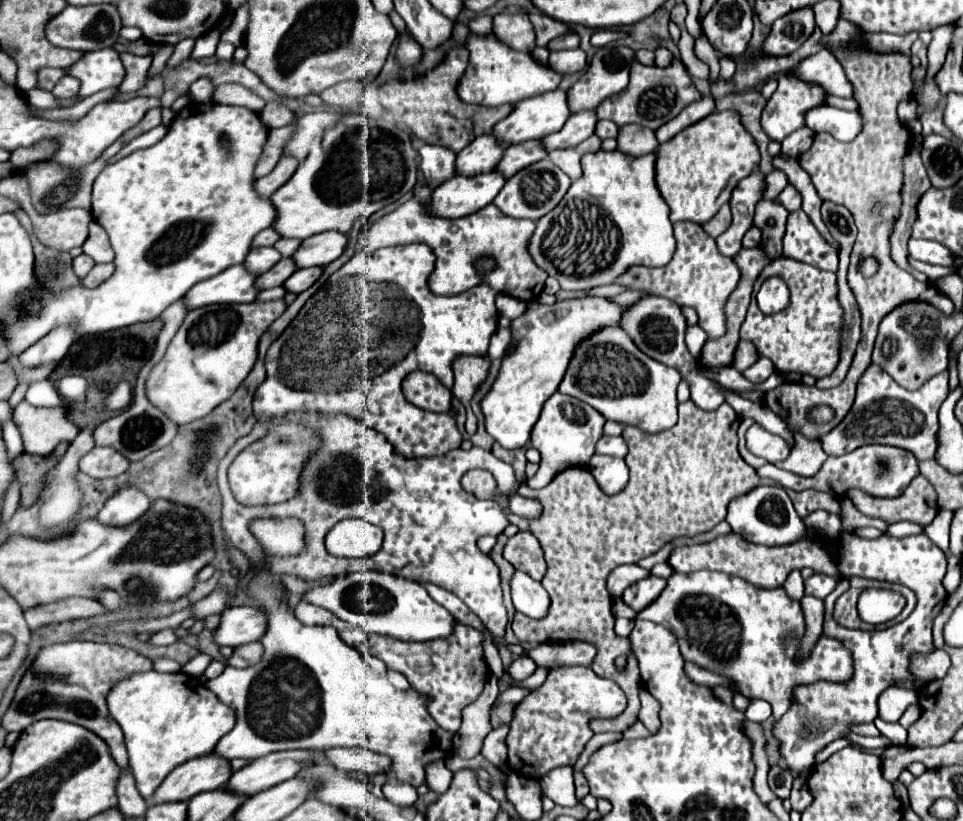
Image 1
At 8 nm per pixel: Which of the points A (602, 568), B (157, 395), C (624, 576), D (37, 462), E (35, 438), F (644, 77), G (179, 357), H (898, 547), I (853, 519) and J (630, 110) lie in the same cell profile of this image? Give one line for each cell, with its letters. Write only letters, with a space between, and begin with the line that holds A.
A
B G
C
D
E
F J
H
I

